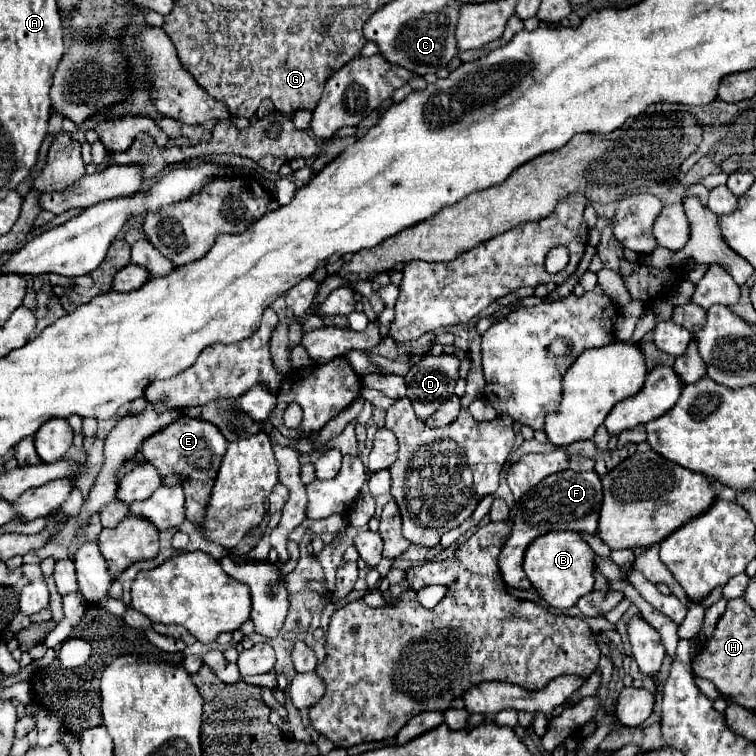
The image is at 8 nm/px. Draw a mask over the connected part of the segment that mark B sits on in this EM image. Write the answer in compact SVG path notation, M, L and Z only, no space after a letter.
M549 532L535 538L525 550L523 568L533 588L553 608L571 608L577 600L593 590L593 556L595 552L577 532Z

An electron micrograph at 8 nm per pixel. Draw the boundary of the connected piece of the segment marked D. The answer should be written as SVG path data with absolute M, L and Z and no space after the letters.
M423 356L405 376L407 398L419 418L431 416L449 396L453 396L459 378L459 356Z

